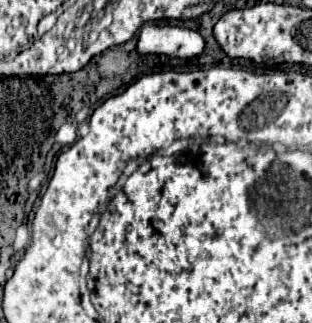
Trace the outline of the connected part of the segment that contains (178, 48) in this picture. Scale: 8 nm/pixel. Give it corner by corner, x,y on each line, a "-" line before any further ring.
145,24
137,40
137,52
143,56
163,54
175,58
193,58
199,56
203,48
205,42
199,32
171,24

